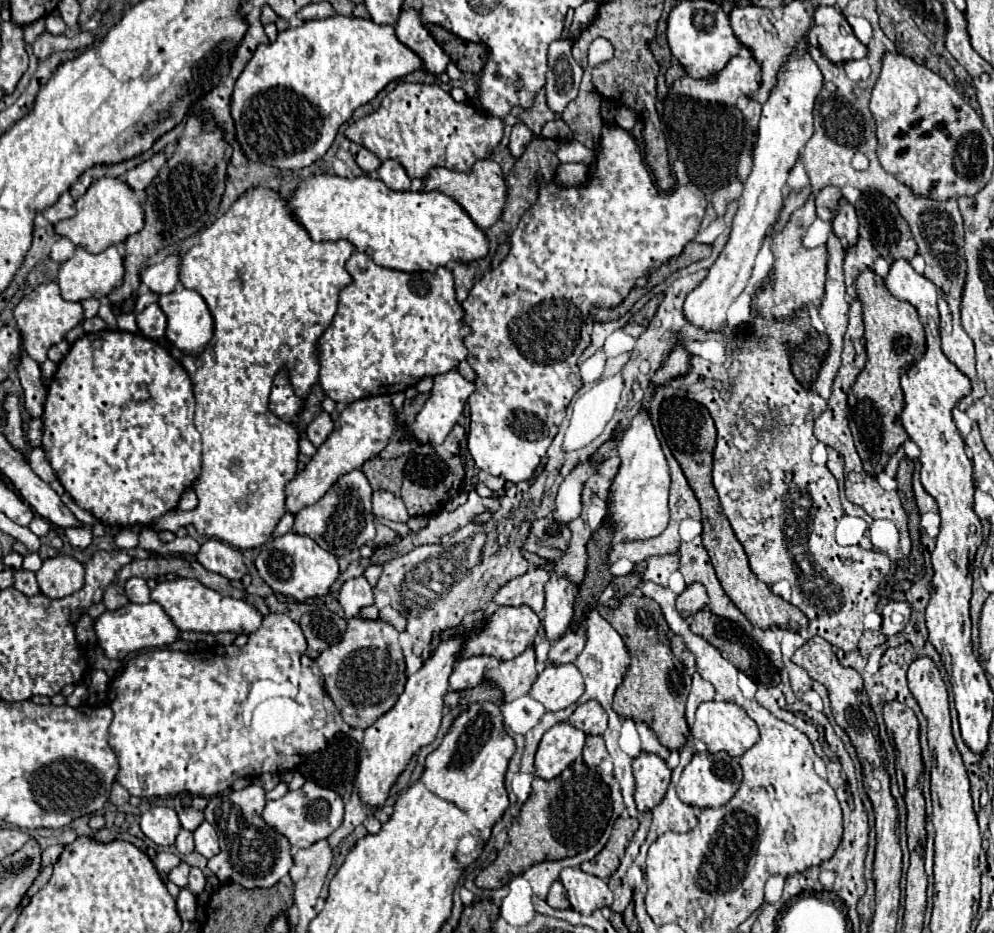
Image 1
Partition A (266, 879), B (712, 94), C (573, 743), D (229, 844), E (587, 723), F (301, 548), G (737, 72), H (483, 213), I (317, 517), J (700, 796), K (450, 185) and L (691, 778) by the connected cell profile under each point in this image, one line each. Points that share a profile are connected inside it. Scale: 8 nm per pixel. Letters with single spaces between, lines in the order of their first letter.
A D
B G
C
E
F
H K
I
J L

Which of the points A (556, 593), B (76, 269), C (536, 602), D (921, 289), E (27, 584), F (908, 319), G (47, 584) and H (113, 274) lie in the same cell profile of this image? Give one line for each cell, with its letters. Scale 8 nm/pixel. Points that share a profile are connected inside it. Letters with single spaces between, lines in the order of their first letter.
A
B H
C
D
E
F
G

